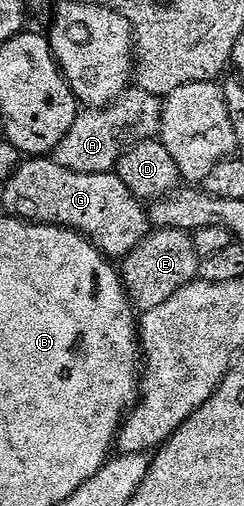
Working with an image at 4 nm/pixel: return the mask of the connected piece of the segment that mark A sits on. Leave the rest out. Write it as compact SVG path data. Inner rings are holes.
M129 87L118 99L102 109L85 108L77 112L70 131L58 143L54 160L62 167L79 173L111 173L120 156L130 147L153 140L159 134L163 111L161 98L139 87Z

